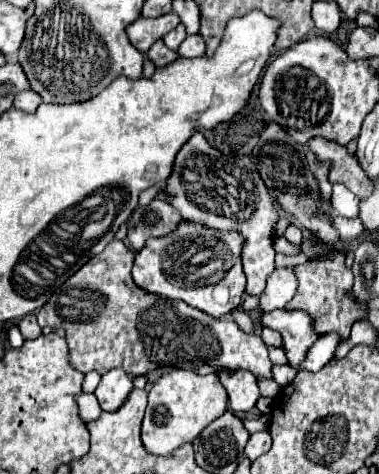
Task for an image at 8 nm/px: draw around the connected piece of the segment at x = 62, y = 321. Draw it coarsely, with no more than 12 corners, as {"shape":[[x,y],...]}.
{"shape":[[112,240],[38,312],[80,372],[246,368],[258,334],[134,284]]}

